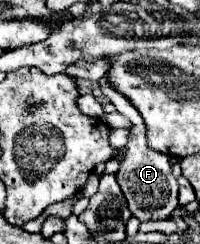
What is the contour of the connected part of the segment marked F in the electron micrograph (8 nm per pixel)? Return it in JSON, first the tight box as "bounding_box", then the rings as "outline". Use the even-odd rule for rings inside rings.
{"bounding_box":[98,75,178,221],"outline":[[[104,75],[102,79],[98,79],[98,87],[102,91],[102,95],[116,107],[118,113],[122,113],[124,117],[128,117],[130,121],[130,139],[126,143],[126,155],[120,161],[120,169],[116,173],[118,185],[128,201],[128,209],[132,211],[134,217],[138,217],[140,221],[150,221],[150,219],[168,219],[170,211],[168,211],[168,189],[178,189],[176,177],[172,175],[172,167],[170,167],[170,159],[164,153],[156,153],[146,145],[146,125],[144,119],[140,117],[138,109],[128,101],[128,97],[124,97],[118,89],[112,89],[112,83],[108,81],[108,77]]]}

